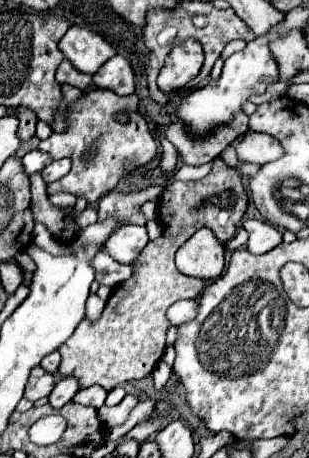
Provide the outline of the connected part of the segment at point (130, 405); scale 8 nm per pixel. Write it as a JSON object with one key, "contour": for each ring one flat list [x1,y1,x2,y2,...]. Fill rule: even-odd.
{"contour":[[126,394,120,404,116,404,116,406,102,406,102,408,98,410,100,420,102,420,104,424,110,424,110,426,124,424,136,404,138,404,138,398,136,398,134,394]]}

